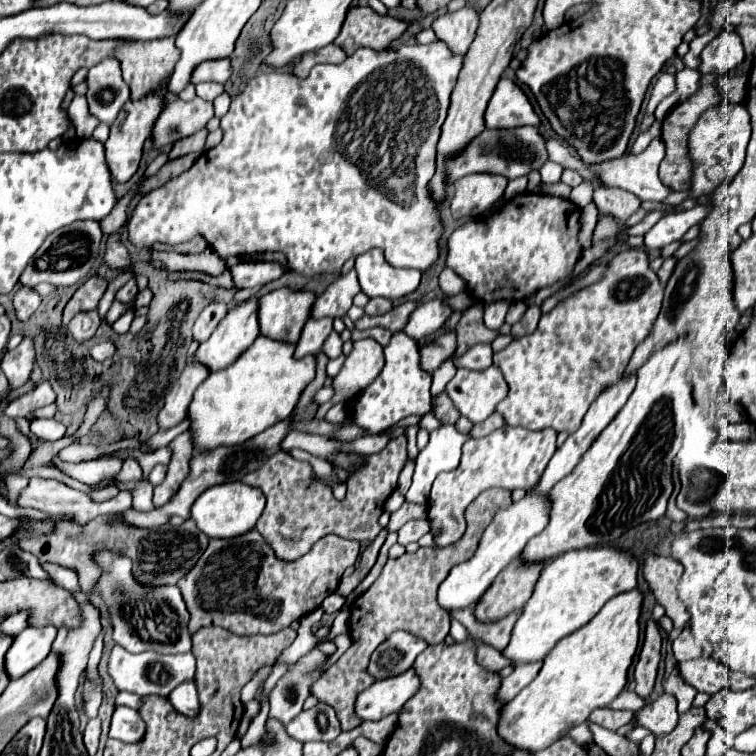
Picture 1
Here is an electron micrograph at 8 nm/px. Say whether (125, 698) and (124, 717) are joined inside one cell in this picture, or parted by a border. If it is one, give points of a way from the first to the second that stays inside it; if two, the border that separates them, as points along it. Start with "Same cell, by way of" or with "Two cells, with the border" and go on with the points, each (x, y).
Two cells, with the border (116, 705), (128, 706), (133, 710), (139, 711)

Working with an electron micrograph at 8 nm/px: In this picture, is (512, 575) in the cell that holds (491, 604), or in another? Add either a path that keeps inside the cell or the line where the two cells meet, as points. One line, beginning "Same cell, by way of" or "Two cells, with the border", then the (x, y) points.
Same cell, by way of (504, 592)

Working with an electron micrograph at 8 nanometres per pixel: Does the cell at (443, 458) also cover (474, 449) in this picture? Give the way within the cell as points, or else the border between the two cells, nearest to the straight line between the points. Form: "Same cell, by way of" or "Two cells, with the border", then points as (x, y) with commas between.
Two cells, with the border (427, 505), (435, 478), (441, 472), (457, 468), (462, 456), (463, 444), (472, 437)

